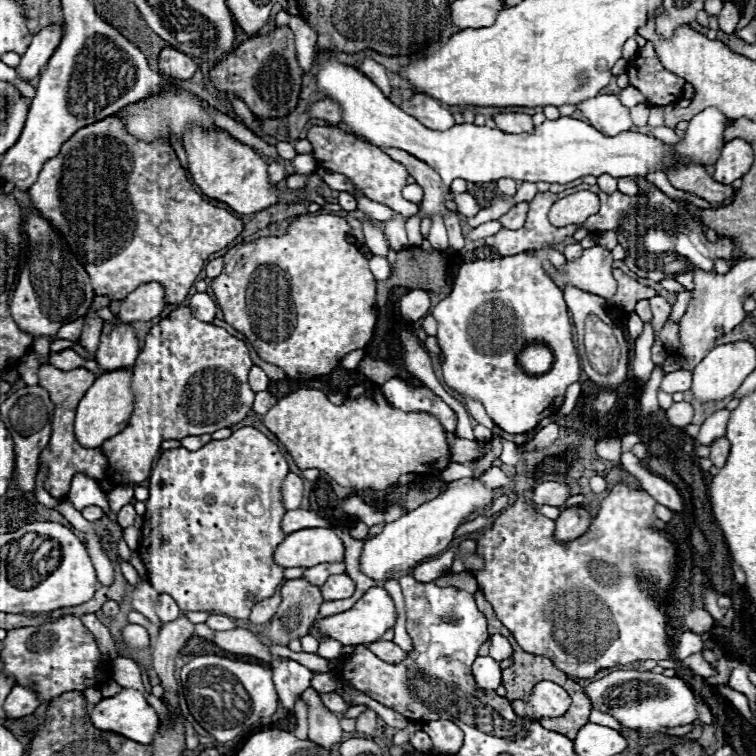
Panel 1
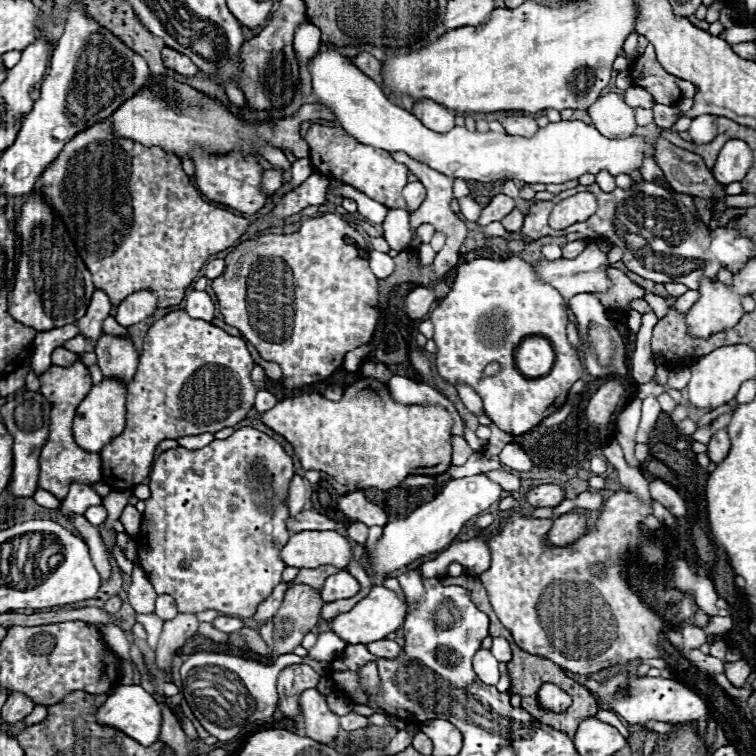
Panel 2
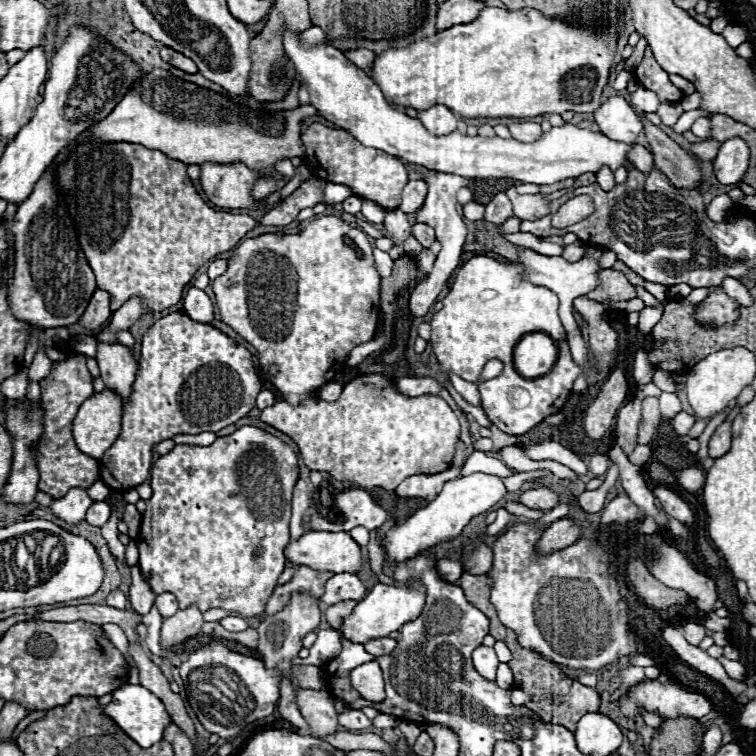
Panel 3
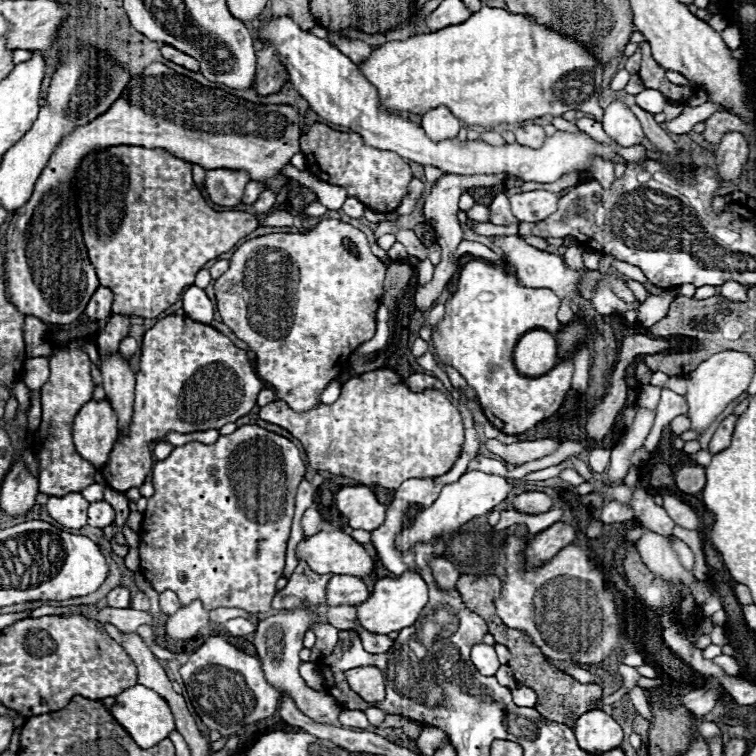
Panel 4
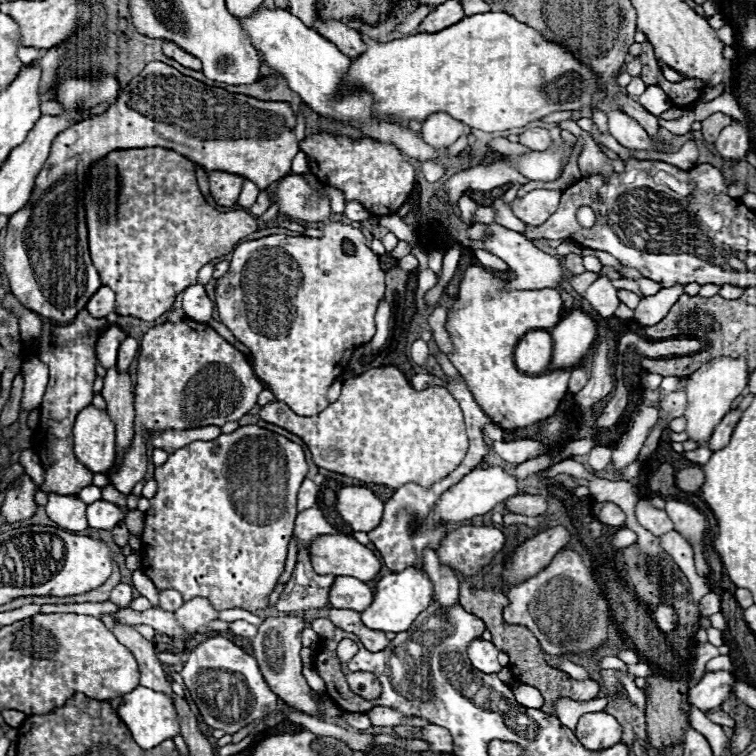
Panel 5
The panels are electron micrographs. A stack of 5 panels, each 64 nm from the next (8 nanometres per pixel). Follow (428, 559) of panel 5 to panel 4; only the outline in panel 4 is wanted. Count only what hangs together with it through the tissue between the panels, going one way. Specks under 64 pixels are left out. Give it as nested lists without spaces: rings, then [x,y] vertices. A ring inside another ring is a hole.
[[[432,556],[430,570],[432,570],[432,576],[440,590],[452,592],[456,588],[456,580],[460,578],[460,572],[456,570],[456,566],[452,562],[448,562],[446,558],[440,558],[440,556]]]

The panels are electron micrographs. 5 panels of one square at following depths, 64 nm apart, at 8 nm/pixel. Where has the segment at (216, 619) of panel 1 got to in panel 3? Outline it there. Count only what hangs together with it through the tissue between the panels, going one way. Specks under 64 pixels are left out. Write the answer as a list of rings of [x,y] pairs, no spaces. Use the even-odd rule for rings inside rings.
[[[228,616],[228,618],[220,620],[220,624],[222,624],[226,630],[230,630],[230,632],[244,632],[246,628],[250,628],[248,622],[246,622],[244,618],[238,618],[238,616]]]

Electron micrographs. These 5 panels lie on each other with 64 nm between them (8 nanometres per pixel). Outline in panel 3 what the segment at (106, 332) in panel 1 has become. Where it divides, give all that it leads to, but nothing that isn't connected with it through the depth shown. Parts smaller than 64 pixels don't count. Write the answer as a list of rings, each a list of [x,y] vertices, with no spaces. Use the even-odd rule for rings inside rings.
[[[98,344],[96,360],[106,388],[116,392],[122,400],[122,406],[126,408],[138,370],[132,352],[120,344]]]

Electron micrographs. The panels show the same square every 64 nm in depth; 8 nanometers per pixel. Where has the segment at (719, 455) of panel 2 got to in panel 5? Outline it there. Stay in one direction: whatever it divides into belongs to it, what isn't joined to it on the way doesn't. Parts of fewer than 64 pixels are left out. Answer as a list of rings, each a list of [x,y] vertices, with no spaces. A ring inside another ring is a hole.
[[[736,408],[736,410],[730,410],[730,412],[722,418],[722,422],[714,428],[714,434],[712,434],[712,438],[710,438],[710,444],[708,444],[710,450],[720,450],[720,448],[724,448],[724,446],[730,442],[730,436],[732,436],[732,432],[734,432],[734,428],[736,428],[740,416],[742,416],[742,410]]]

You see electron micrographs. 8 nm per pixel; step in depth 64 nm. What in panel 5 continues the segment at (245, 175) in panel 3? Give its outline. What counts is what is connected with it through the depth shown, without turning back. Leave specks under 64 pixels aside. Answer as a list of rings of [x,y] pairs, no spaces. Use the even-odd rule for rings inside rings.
[[[212,170],[208,174],[208,180],[210,180],[212,198],[216,204],[220,204],[220,206],[234,206],[236,204],[240,190],[242,190],[242,182],[244,182],[242,176]]]

